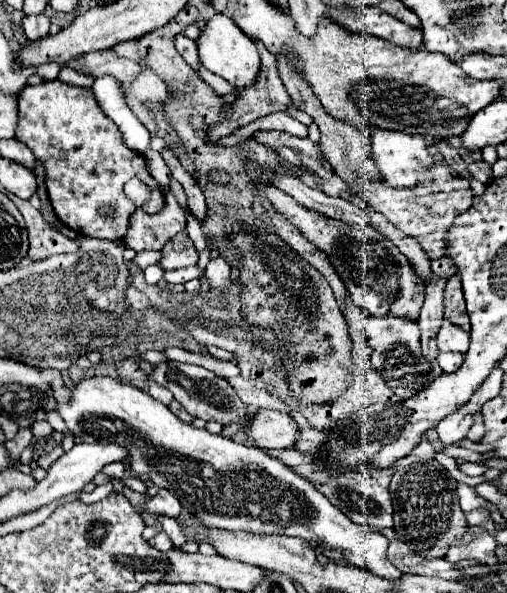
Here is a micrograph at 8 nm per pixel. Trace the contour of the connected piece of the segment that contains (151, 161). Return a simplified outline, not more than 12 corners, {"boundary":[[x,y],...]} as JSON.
{"boundary":[[149,149],[145,164],[161,191],[169,187],[171,173],[163,157]]}

